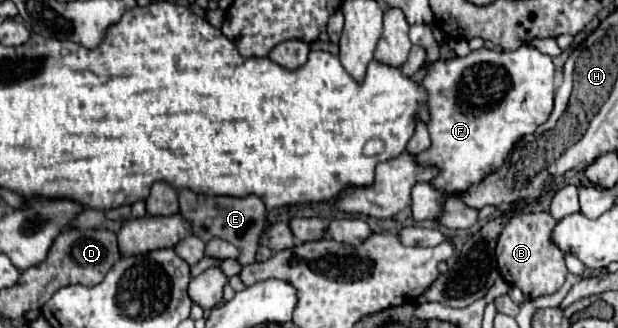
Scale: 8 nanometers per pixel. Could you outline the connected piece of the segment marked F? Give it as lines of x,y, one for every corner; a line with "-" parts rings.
523,45
515,51
491,51
481,47
471,51
467,57
437,59
429,65
421,85
429,95
427,129
431,135
431,147
415,155
415,161
419,161
419,165
435,165
435,169
439,169
439,177
429,181
431,187
443,189
443,193
465,193
471,185
483,181
491,169
499,169
521,137
535,133
535,129
547,121
553,109
555,67
551,57
543,55
535,47

